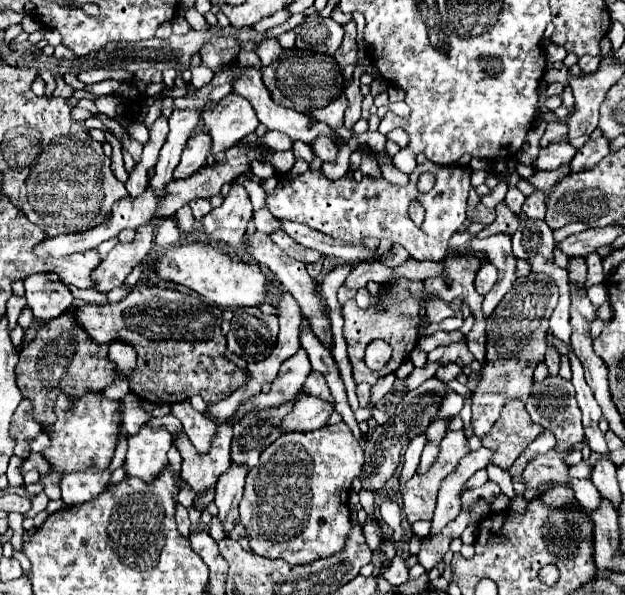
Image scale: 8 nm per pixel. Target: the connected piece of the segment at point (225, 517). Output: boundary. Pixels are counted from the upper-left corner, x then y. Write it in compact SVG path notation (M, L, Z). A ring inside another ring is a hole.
M235 466L235 470L227 470L219 482L217 482L217 518L223 524L225 534L229 536L229 530L233 530L235 522L239 520L239 500L243 496L243 484L245 484L247 470L243 466Z

